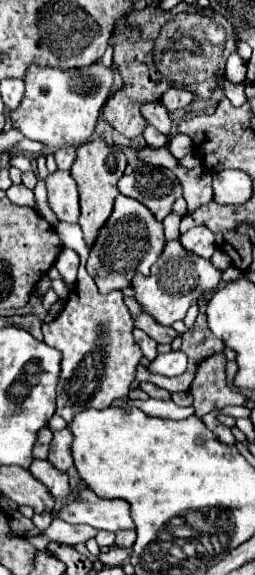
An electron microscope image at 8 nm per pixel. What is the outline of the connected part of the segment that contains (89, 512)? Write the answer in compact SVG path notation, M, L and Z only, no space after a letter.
M81 489L79 495L73 501L65 503L59 513L35 513L33 523L39 529L47 529L55 517L73 525L85 523L95 529L105 529L113 533L119 529L133 529L133 519L125 501L101 499L89 489Z

